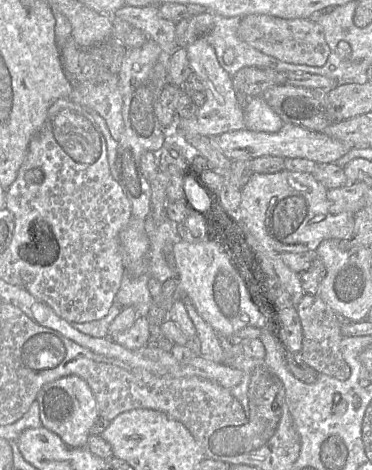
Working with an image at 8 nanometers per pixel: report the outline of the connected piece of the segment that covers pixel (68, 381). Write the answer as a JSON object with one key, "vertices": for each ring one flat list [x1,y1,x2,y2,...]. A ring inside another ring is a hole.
{"vertices":[[71,375,47,383,38,392,36,402,43,427,57,434,69,447,86,447,90,428,99,413,95,397,83,379]]}

